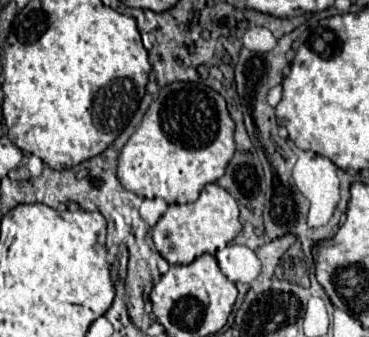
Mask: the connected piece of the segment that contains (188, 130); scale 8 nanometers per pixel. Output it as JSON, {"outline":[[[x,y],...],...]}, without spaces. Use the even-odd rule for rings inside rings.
{"outline":[[[173,82],[165,86],[151,102],[139,128],[131,134],[119,154],[117,178],[125,190],[135,192],[141,198],[163,198],[167,204],[185,204],[197,200],[201,188],[223,176],[227,162],[233,158],[235,124],[227,114],[227,104],[213,88],[197,82]]]}

